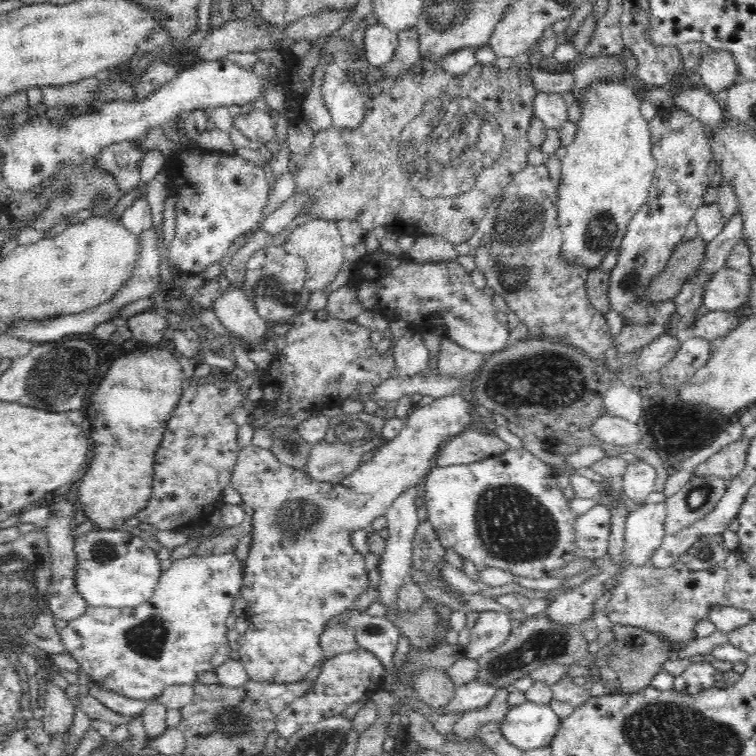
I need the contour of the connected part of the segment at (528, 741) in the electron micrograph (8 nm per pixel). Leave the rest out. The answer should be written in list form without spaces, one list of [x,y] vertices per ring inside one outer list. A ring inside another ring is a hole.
[[[526,700],[508,711],[501,724],[501,731],[516,748],[532,750],[550,746],[562,720],[550,703]]]

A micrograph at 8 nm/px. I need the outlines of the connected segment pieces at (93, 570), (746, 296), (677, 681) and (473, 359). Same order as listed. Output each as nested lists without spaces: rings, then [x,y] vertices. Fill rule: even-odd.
[[[127,529],[100,532],[91,530],[75,539],[78,553],[78,589],[94,606],[136,606],[147,601],[156,590],[162,572],[162,562],[156,550],[134,532]]]
[[[726,267],[710,280],[704,294],[704,304],[712,312],[738,312],[750,305],[751,300],[751,274]]]
[[[690,663],[686,666],[684,672],[674,677],[674,686],[676,692],[683,692],[690,696],[700,694],[703,690],[713,686],[714,674],[716,670],[710,663]]]
[[[444,336],[440,349],[438,366],[445,374],[474,375],[486,360],[485,354],[463,348],[448,336]]]

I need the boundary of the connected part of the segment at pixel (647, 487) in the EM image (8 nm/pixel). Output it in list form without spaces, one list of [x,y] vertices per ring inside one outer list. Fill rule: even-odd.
[[[642,459],[625,466],[622,473],[622,490],[629,503],[642,500],[655,490],[656,468]]]

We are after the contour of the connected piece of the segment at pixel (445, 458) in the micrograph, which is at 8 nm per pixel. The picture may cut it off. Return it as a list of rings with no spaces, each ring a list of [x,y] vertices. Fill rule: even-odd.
[[[467,429],[438,449],[437,466],[466,465],[507,450],[498,436]]]

